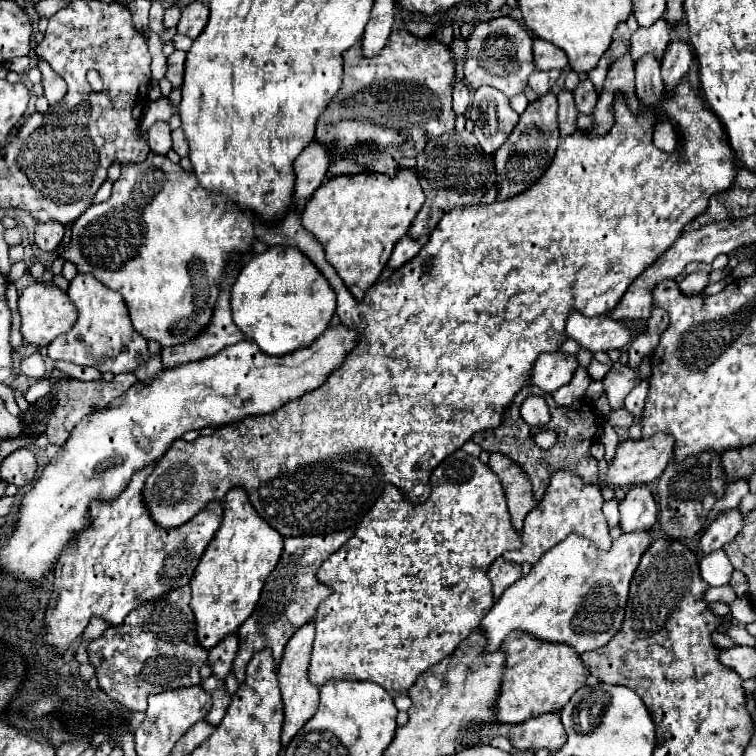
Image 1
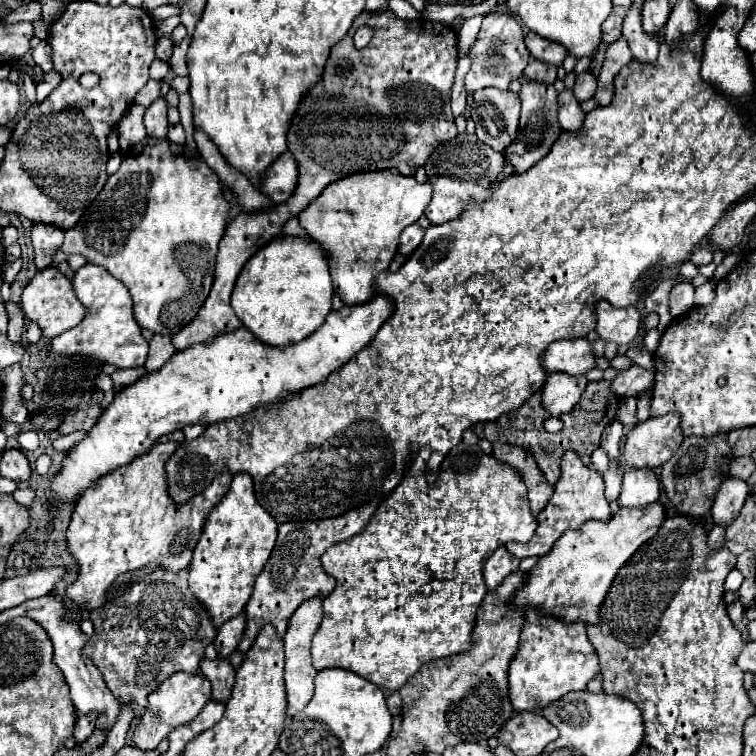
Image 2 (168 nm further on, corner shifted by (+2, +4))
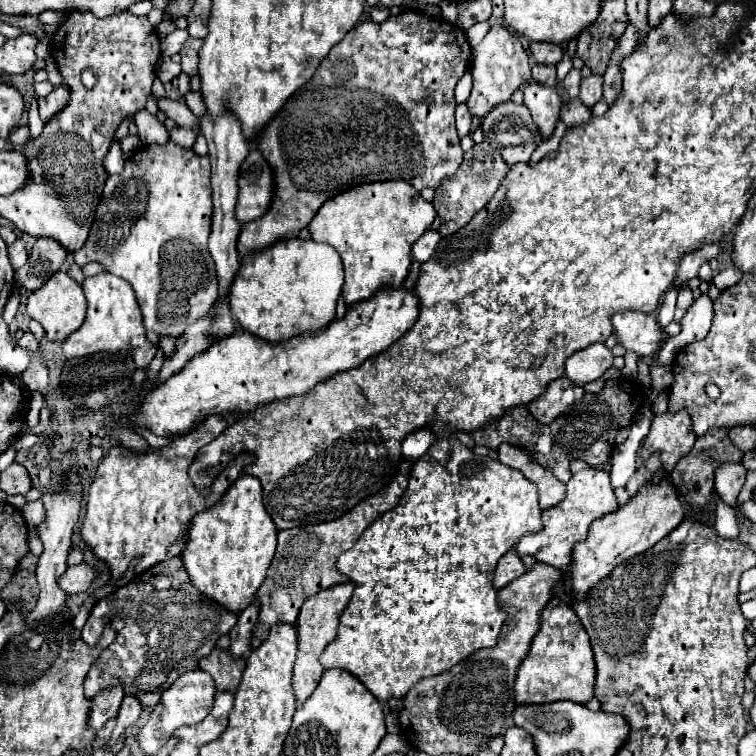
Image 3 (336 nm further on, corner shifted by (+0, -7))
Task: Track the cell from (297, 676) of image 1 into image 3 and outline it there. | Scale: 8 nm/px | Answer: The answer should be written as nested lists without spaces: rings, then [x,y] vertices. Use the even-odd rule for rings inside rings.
[[[345,582],[345,584],[337,584],[335,588],[327,588],[321,590],[319,594],[311,596],[305,600],[299,618],[297,618],[297,660],[295,660],[295,668],[293,668],[293,692],[295,692],[295,700],[301,706],[317,688],[317,682],[321,680],[323,674],[323,666],[319,664],[319,656],[325,650],[325,646],[335,638],[337,626],[339,626],[339,616],[345,610],[349,598],[353,592],[353,584]]]

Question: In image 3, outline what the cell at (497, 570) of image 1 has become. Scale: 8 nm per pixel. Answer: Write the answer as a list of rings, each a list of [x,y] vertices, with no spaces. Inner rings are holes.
[[[509,550],[509,552],[499,560],[499,564],[497,564],[497,568],[495,568],[493,584],[495,584],[497,590],[501,590],[503,586],[507,586],[511,580],[519,578],[521,574],[525,574],[523,562],[521,562],[521,558],[519,558],[513,550]]]

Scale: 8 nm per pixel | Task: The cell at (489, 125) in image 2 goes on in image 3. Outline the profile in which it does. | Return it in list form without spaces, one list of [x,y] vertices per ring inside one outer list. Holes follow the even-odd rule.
[[[515,102],[495,106],[481,118],[481,130],[485,142],[499,150],[507,166],[527,162],[541,142],[541,134],[533,124],[527,106]]]

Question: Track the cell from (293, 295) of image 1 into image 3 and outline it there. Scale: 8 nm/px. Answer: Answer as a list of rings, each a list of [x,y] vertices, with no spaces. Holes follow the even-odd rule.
[[[291,238],[241,262],[231,286],[229,306],[241,328],[267,342],[283,342],[327,328],[335,320],[341,290],[343,262],[337,250],[315,240]]]

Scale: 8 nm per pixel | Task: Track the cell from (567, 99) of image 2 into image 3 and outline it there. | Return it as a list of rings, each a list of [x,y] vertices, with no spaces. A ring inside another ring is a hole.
[[[575,98],[561,106],[561,120],[565,122],[567,128],[587,124],[587,120],[591,120],[591,110],[587,106],[583,106],[579,98]]]

